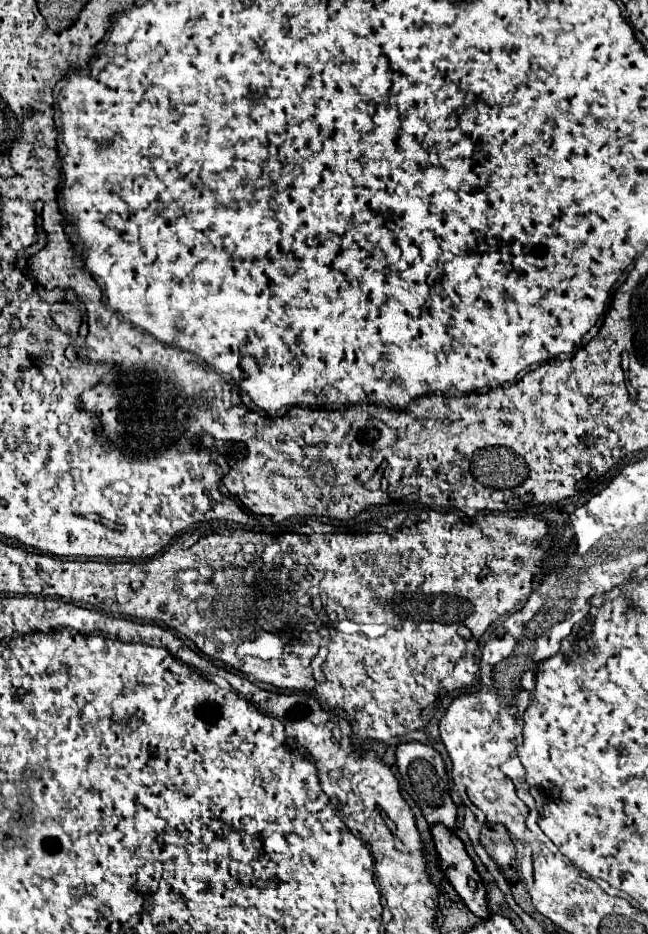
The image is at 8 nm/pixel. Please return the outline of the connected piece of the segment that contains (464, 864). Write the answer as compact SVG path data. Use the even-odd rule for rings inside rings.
M441 824L431 826L431 836L439 856L439 870L445 872L445 878L455 888L459 898L463 898L463 904L475 916L487 918L489 908L485 900L485 886L481 884L481 878L463 848L463 842L455 836L455 832Z

